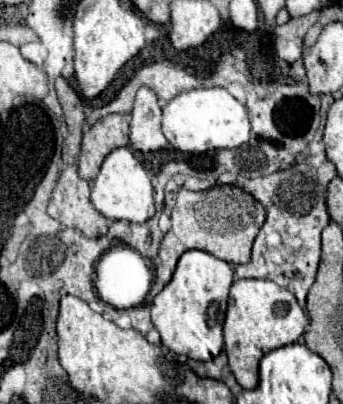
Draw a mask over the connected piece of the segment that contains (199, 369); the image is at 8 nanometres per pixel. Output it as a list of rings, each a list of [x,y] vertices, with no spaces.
[[[222,351],[218,356],[210,361],[201,362],[189,359],[189,367],[200,377],[208,377],[219,381],[224,381],[230,374],[227,355]]]

